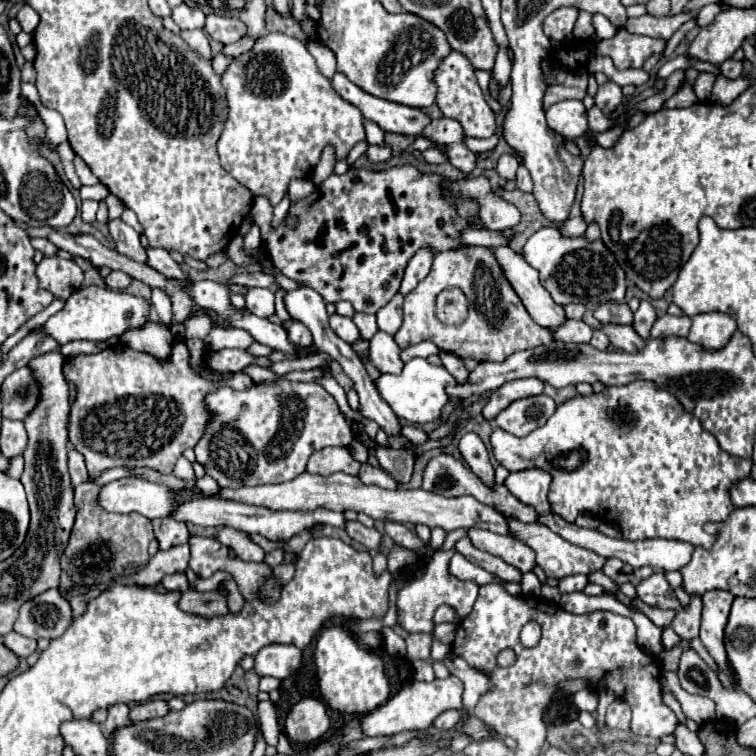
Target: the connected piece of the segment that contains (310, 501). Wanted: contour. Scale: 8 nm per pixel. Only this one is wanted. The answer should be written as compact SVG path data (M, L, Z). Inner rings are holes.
M302 473L292 481L280 485L258 485L258 487L240 487L240 489L220 489L218 499L246 503L246 505L260 505L266 509L280 509L280 511L312 511L312 509L330 509L330 511L348 511L354 509L358 513L366 513L372 519L388 519L396 523L422 523L432 527L442 527L444 531L454 529L488 529L500 535L512 535L508 527L508 519L498 509L492 509L474 497L440 497L438 493L428 493L424 489L382 489L376 485L364 485L358 477L348 473L332 473L328 477Z

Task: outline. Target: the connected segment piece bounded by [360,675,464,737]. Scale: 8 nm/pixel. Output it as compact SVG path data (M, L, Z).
M450 675L448 679L434 679L432 683L414 681L406 687L402 687L392 699L388 699L378 709L360 717L360 725L362 725L364 733L370 735L370 737L392 735L392 733L400 733L404 729L424 729L424 727L430 727L432 721L440 713L444 713L448 709L458 709L460 711L462 709L462 691L464 691L464 685L454 675Z

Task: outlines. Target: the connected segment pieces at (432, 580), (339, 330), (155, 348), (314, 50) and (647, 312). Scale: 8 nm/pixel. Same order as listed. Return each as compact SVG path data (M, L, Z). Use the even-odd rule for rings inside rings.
M454 549L436 551L432 561L426 567L426 575L420 579L406 581L404 587L400 589L400 593L398 593L398 625L404 627L408 633L416 633L416 631L432 633L432 629L434 629L432 615L434 615L434 609L440 605L450 605L456 613L460 613L462 619L468 617L468 613L472 611L472 605L478 595L478 585L472 581L460 581L448 573L448 561L452 555L454 555Z
M332 313L332 315L330 315L330 327L332 327L332 331L334 331L340 339L344 339L346 343L354 343L354 341L360 337L358 327L352 323L352 319L342 317L342 315L338 315L338 313Z
M148 319L148 325L142 325L140 329L128 329L128 333L120 335L122 345L128 345L136 351L146 351L158 359L166 359L170 355L172 341L174 337L170 329L150 319Z
M308 41L308 51L312 53L312 57L318 63L318 69L330 79L336 73L336 57L330 49L324 49L324 45L320 45L318 41Z
M640 301L640 307L634 313L634 329L638 331L640 337L648 339L650 337L650 329L652 329L652 325L654 325L656 319L658 319L656 309L648 301Z

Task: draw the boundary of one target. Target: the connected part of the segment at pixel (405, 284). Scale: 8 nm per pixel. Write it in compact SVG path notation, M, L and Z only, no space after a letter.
M424 247L424 249L416 251L416 255L408 261L408 267L406 267L406 273L404 273L404 279L402 279L402 287L400 287L402 295L410 293L430 273L432 261L434 261L432 249Z

